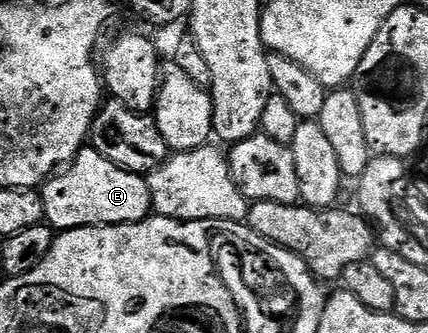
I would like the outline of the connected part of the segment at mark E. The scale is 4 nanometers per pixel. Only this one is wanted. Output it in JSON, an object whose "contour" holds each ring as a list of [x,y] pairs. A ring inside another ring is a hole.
{"contour":[[[91,148],[79,150],[67,168],[53,174],[44,183],[42,193],[47,225],[56,232],[83,226],[125,226],[141,222],[153,213],[147,177],[123,170]]]}

